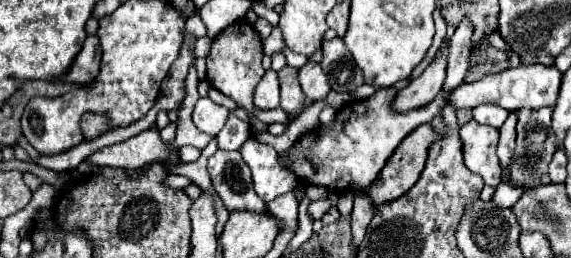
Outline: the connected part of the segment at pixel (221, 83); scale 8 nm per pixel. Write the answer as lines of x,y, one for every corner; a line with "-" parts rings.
214,43
216,51
210,51
206,57
206,79
212,87
216,87
220,93
228,95
238,107
242,107
248,117
250,117
250,125
256,131
268,131
268,125
258,121
254,117
254,85
262,79
264,75
264,67
262,67
262,43

